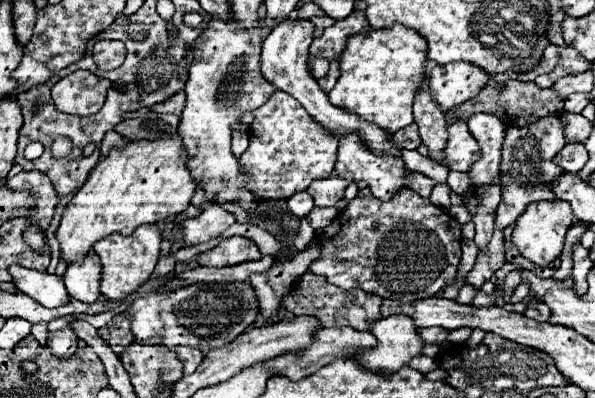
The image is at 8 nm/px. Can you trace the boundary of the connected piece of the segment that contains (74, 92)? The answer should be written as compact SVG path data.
M77 70L63 78L63 82L55 84L53 100L55 106L69 114L95 114L103 102L105 94L111 88L109 82L101 82L99 76L95 76L89 70Z

